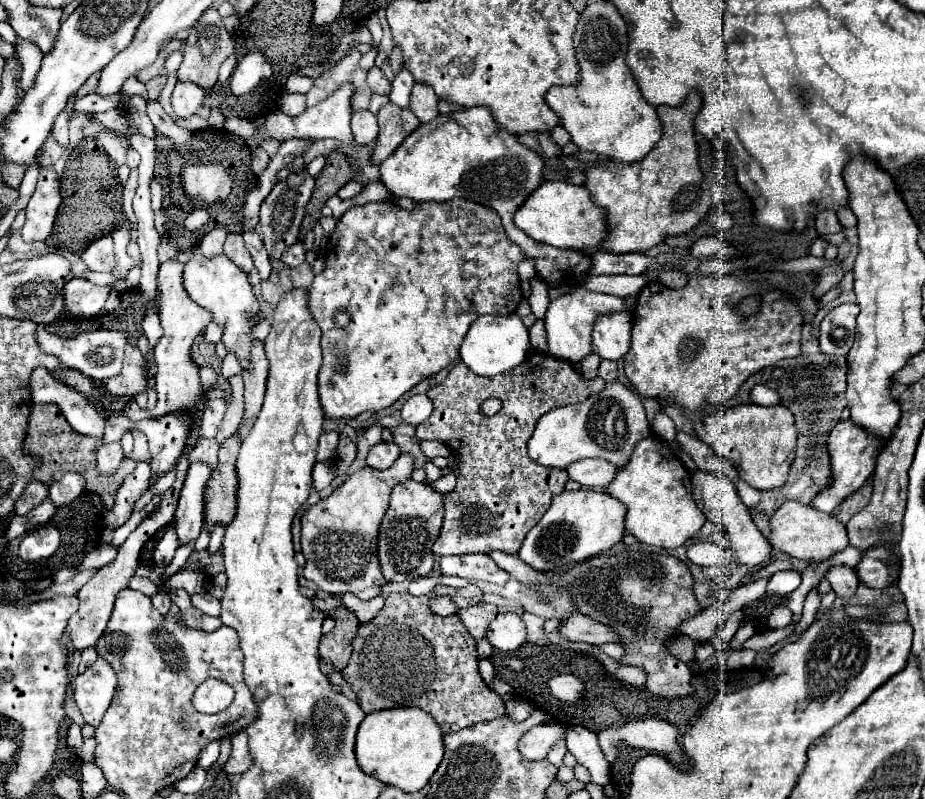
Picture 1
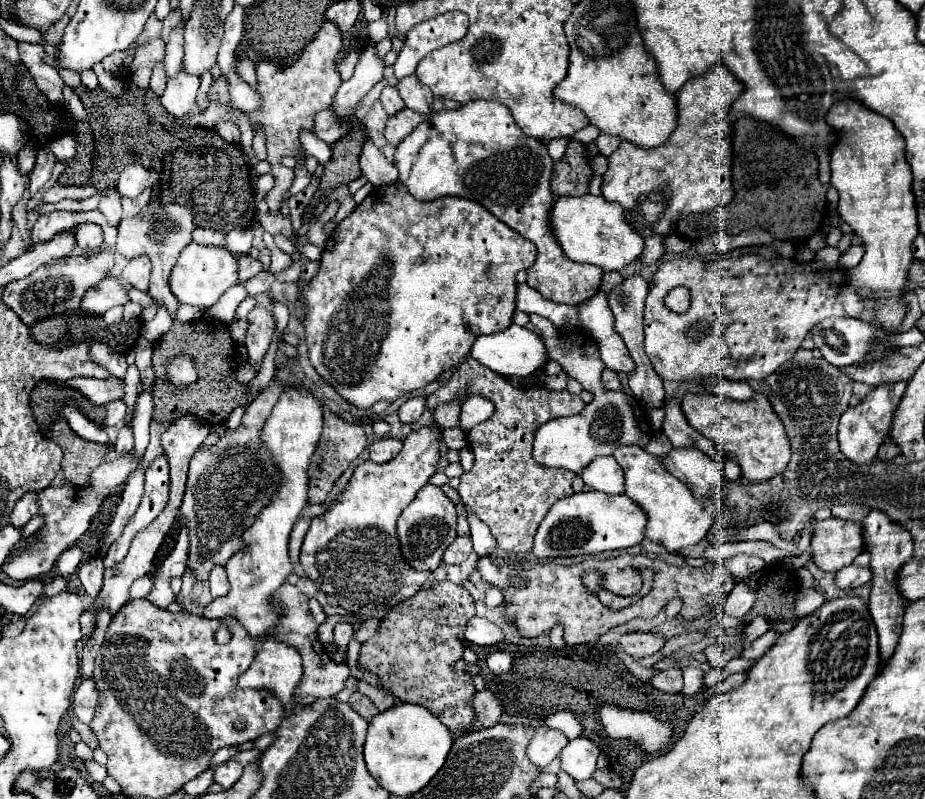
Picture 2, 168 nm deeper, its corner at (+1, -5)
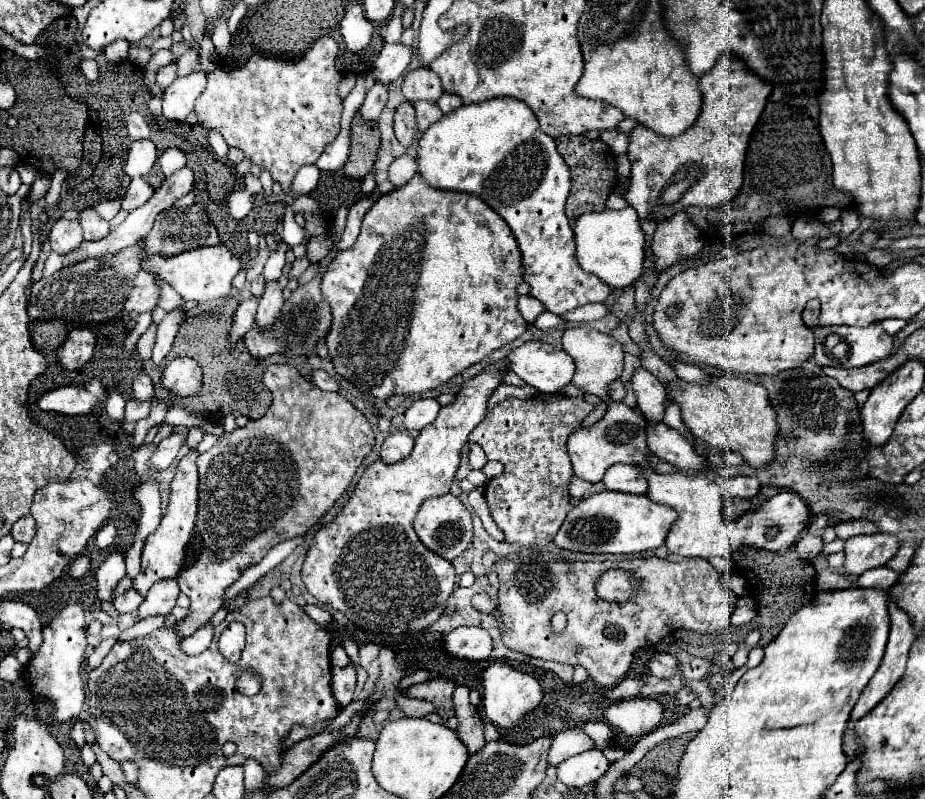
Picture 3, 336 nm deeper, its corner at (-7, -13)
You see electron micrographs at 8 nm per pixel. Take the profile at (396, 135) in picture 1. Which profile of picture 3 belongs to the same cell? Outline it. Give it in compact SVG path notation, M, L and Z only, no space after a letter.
M415 101L413 107L415 107L415 113L417 113L417 125L419 125L421 133L429 125L433 125L435 121L439 121L443 117L443 113L441 113L441 109L435 101Z

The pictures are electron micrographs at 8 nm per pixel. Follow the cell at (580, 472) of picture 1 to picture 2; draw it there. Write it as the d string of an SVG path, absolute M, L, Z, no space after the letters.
M599 457L593 459L581 473L579 477L585 481L595 491L603 493L623 493L623 469L615 461L615 457Z

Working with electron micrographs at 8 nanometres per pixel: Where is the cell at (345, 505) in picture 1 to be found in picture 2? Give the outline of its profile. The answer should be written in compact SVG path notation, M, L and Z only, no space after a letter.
M437 425L411 431L399 455L389 463L379 465L365 461L357 465L337 501L311 521L301 547L301 567L323 593L343 593L341 607L345 611L361 613L365 619L381 619L387 607L413 597L429 577L429 573L411 571L403 561L395 535L395 521L435 473L439 461L439 433L441 429Z

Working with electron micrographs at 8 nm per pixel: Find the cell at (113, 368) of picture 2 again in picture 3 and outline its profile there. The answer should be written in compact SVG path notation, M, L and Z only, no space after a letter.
M141 373L135 383L133 383L133 393L135 393L135 399L137 401L147 401L147 399L153 399L153 383L149 379L149 375Z

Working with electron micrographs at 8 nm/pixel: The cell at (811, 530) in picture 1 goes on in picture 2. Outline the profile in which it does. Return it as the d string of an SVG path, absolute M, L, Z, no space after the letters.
M829 517L825 521L811 519L813 533L811 533L811 549L813 549L813 563L817 563L823 571L839 571L853 563L853 559L863 551L863 533L859 531L859 523L843 521Z

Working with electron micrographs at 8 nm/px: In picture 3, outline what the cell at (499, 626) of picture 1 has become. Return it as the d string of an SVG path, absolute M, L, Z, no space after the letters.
M459 627L443 635L443 649L447 655L465 661L483 661L493 649L491 635L481 627Z

